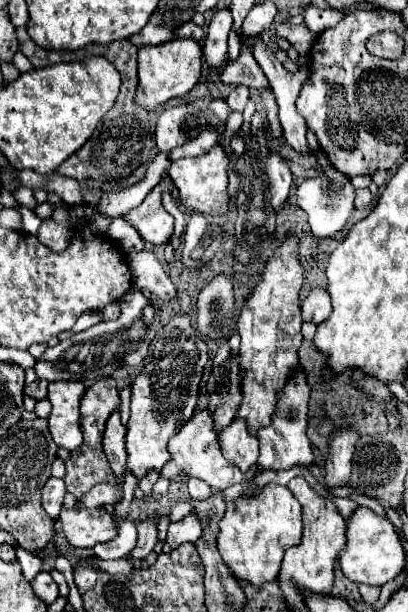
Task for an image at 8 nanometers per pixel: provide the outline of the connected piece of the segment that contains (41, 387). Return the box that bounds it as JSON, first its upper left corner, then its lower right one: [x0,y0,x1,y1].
[25,379,49,401]

